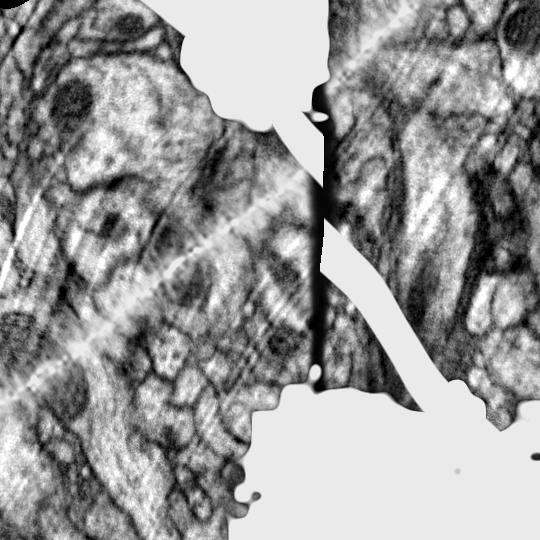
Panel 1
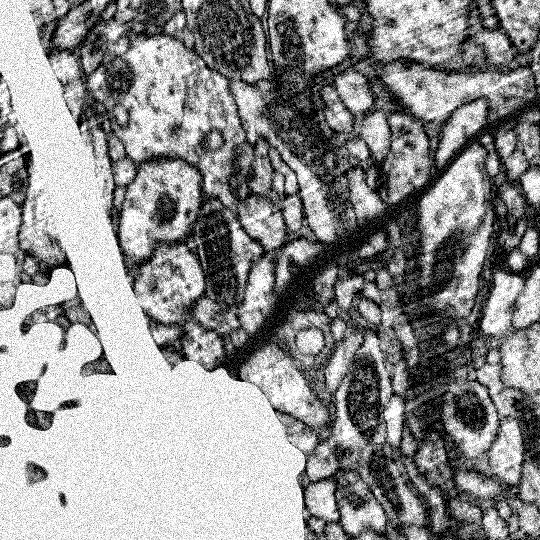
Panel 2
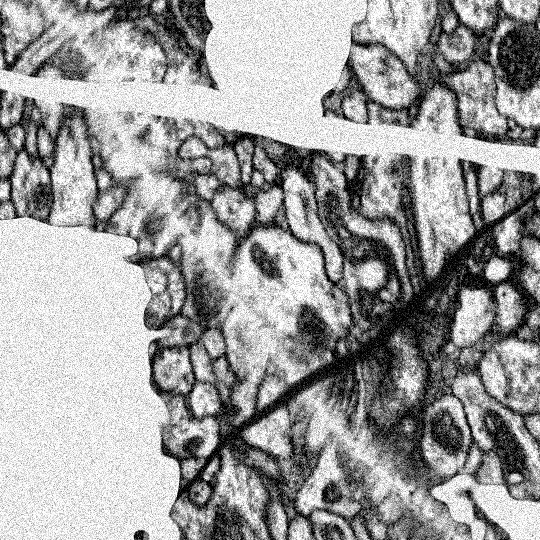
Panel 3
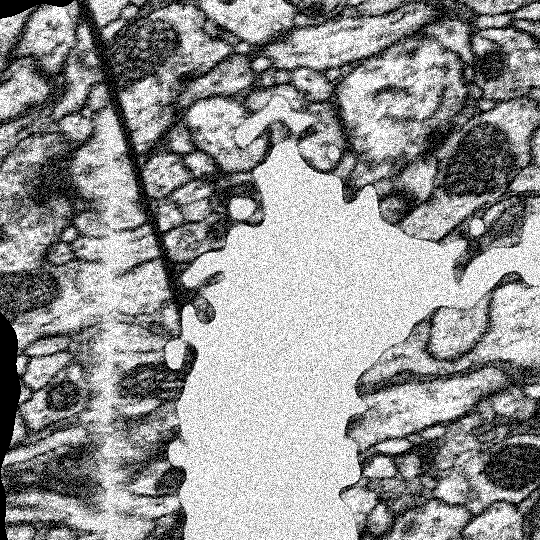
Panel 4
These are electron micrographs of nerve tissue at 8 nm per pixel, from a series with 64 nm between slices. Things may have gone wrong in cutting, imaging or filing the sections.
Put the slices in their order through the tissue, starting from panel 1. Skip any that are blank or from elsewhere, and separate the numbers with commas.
1, 2, 3, 4

